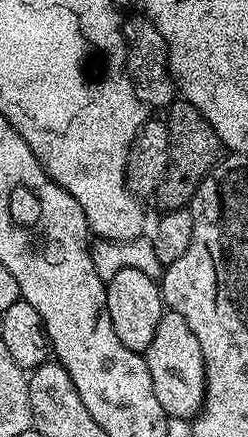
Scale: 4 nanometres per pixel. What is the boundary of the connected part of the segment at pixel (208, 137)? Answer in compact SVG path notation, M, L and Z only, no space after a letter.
M175 100L170 103L168 113L170 115L165 115L164 121L170 127L170 163L152 195L162 212L189 207L194 193L198 191L198 185L224 154L220 136L216 136L212 124L204 120L204 116L191 102Z

